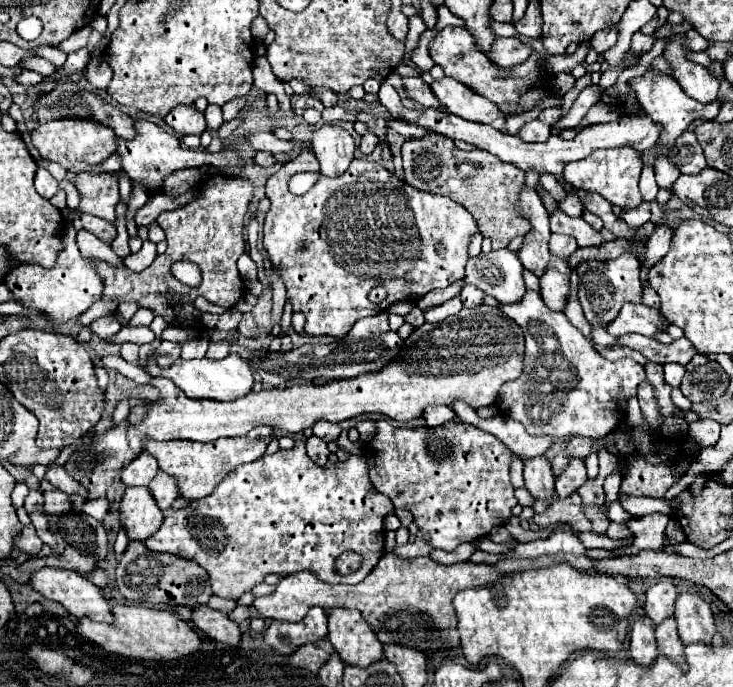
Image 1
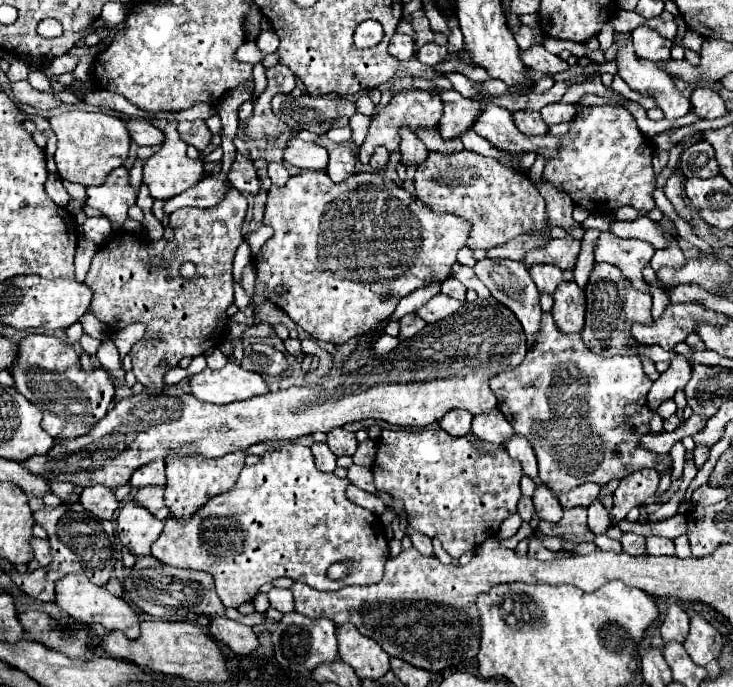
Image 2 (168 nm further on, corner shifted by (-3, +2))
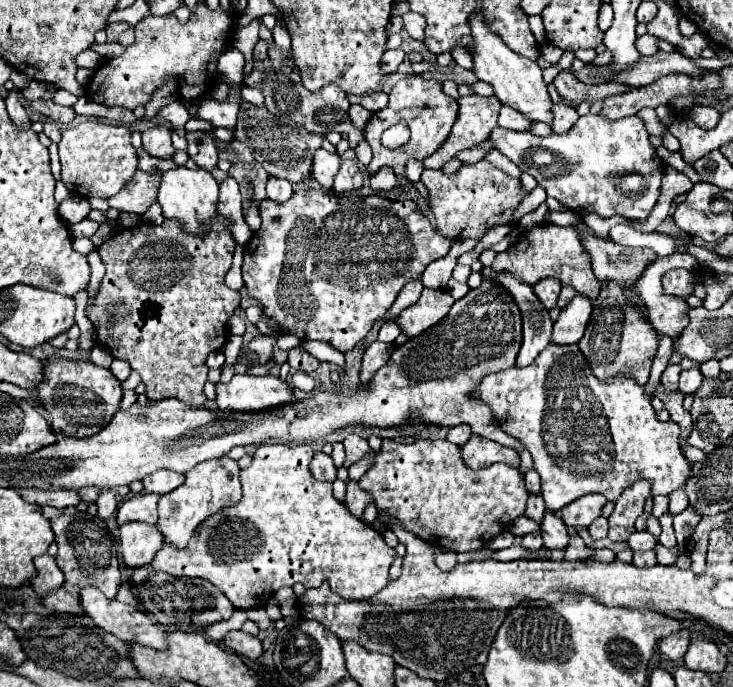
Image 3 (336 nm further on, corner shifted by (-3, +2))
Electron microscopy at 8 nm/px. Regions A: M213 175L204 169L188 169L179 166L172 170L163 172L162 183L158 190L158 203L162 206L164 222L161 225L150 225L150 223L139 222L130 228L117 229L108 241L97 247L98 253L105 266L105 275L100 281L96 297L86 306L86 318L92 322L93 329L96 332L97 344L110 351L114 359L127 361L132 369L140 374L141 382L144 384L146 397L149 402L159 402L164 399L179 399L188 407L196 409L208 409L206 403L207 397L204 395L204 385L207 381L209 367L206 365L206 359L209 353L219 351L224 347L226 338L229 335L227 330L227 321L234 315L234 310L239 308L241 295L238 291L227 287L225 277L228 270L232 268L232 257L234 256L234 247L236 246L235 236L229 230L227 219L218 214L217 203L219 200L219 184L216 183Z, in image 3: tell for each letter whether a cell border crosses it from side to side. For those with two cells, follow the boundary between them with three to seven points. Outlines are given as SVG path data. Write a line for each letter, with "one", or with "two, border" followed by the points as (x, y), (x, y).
A: two, border (218, 215), (212, 220), (209, 230), (201, 236), (185, 232), (173, 219), (166, 219)

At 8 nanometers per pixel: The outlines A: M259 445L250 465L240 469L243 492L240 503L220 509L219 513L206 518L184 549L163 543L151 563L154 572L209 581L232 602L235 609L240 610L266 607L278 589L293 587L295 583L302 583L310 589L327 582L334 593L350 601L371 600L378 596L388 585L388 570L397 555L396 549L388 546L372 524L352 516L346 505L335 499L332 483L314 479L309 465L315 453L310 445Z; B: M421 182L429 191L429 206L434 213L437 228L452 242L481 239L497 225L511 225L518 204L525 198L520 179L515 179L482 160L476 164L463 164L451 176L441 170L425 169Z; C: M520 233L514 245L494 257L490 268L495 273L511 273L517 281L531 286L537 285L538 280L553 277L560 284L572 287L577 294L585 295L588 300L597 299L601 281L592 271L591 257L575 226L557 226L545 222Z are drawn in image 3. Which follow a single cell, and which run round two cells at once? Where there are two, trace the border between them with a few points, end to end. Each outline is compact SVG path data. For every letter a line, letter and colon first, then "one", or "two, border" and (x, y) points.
A: one
B: one
C: one

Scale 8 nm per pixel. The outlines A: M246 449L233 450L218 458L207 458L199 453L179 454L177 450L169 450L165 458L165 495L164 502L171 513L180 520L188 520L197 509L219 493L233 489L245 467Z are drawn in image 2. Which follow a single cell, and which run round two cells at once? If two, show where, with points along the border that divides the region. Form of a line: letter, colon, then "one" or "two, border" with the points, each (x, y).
A: one

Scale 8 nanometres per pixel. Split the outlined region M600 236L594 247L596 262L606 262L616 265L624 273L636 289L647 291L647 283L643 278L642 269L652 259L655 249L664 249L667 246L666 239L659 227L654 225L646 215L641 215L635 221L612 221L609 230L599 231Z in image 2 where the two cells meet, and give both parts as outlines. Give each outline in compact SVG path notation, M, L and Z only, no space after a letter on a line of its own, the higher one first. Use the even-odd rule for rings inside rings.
M641 215L635 221L612 221L609 231L621 238L640 239L651 243L655 249L664 249L667 246L666 239L659 227L654 225L646 215Z
M609 230L599 232L594 247L596 262L616 265L636 289L647 291L642 269L655 253L653 245L640 239L618 237Z

